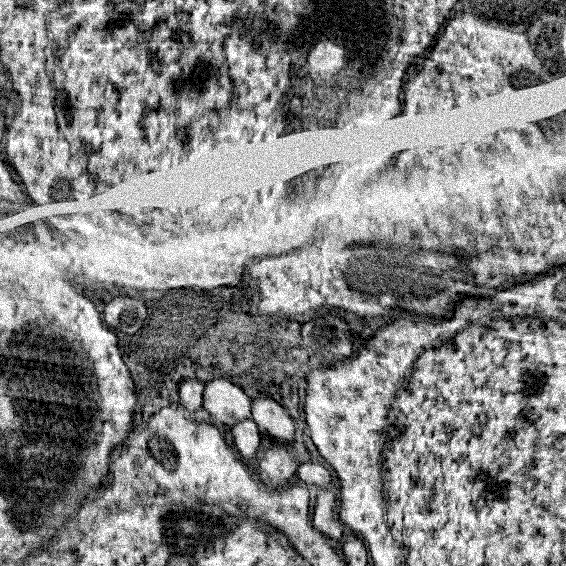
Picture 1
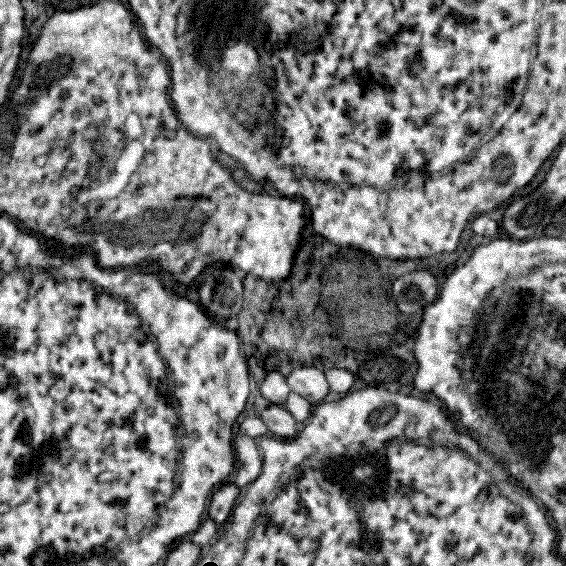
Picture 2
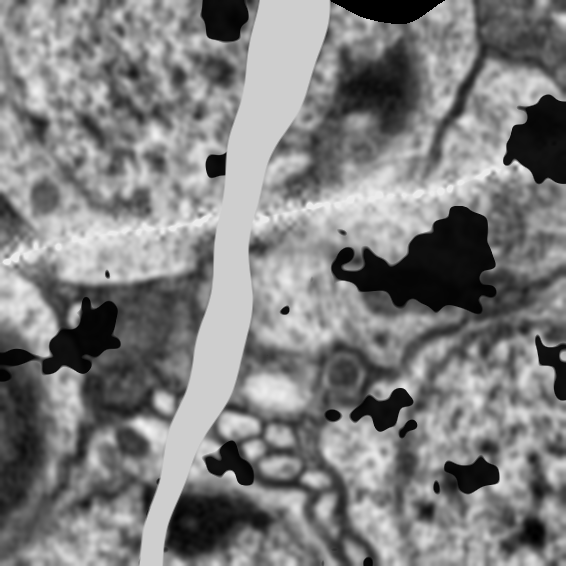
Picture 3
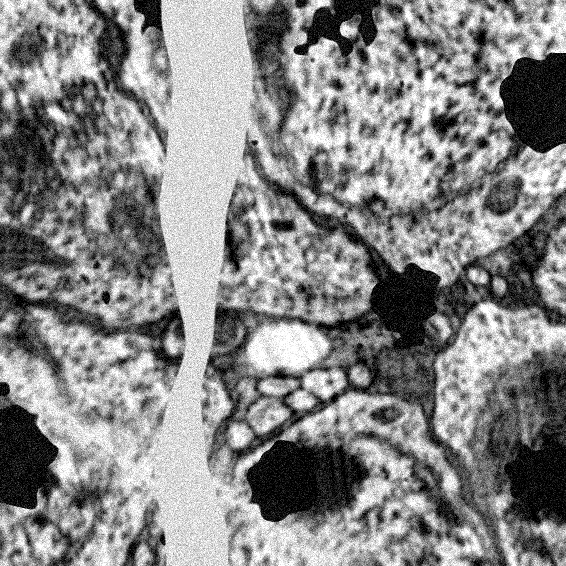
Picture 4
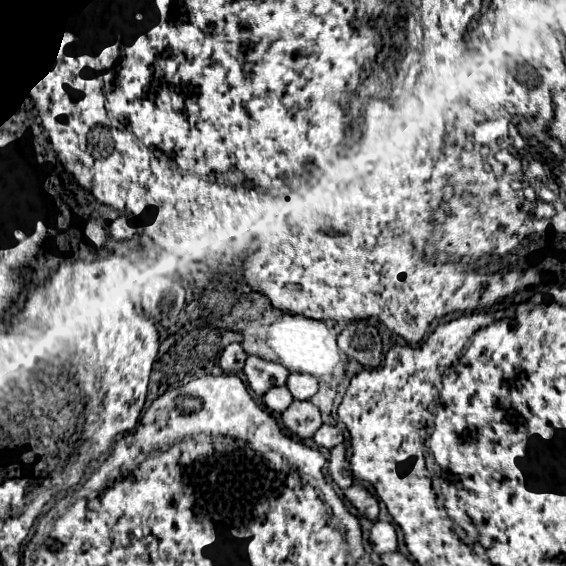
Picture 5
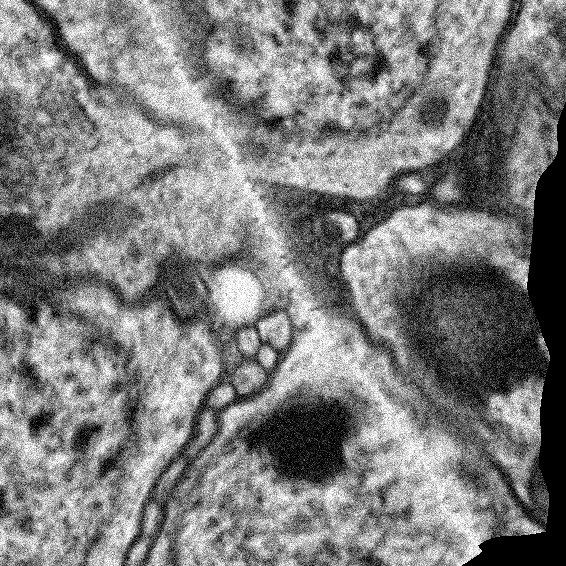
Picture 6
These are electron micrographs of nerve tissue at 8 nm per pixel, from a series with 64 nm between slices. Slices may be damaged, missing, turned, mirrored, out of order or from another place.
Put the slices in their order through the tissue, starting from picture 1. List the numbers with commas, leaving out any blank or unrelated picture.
1, 2, 3, 6, 5, 4

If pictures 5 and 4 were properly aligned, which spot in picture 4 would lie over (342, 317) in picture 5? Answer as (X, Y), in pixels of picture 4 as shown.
(250, 307)

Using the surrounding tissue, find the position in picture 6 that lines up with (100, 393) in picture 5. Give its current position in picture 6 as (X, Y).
(403, 298)

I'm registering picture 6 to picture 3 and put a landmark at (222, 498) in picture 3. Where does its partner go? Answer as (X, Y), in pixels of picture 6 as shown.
(289, 416)

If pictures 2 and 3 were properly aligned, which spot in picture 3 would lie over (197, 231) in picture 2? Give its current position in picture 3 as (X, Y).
(371, 303)

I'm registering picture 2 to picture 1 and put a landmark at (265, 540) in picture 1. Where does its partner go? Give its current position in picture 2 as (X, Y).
(299, 486)

